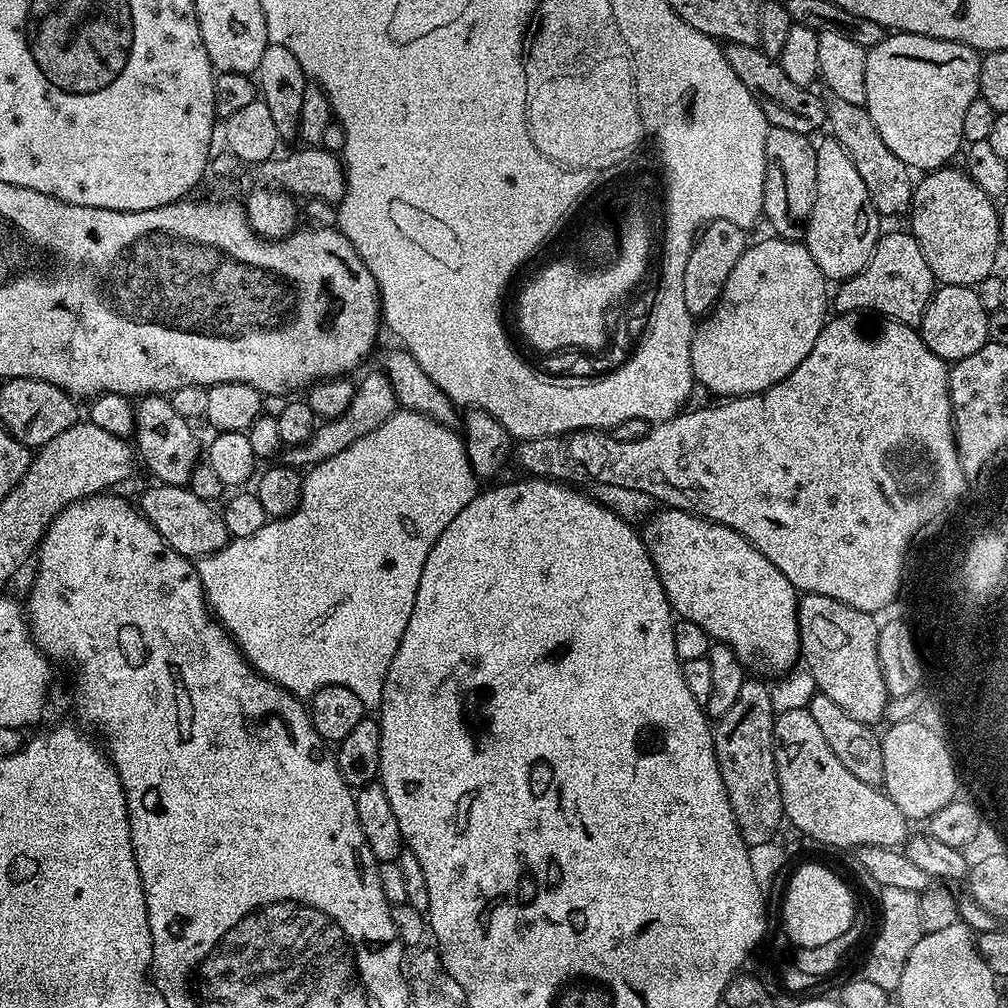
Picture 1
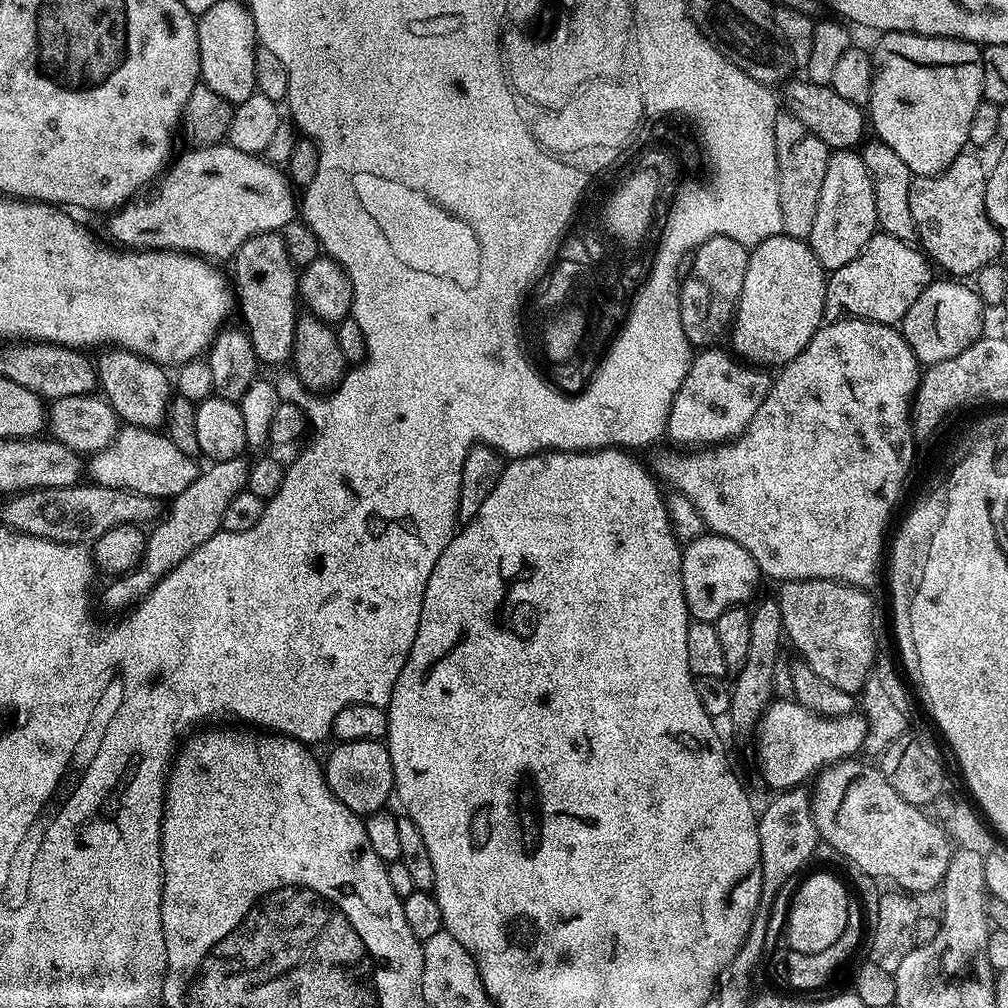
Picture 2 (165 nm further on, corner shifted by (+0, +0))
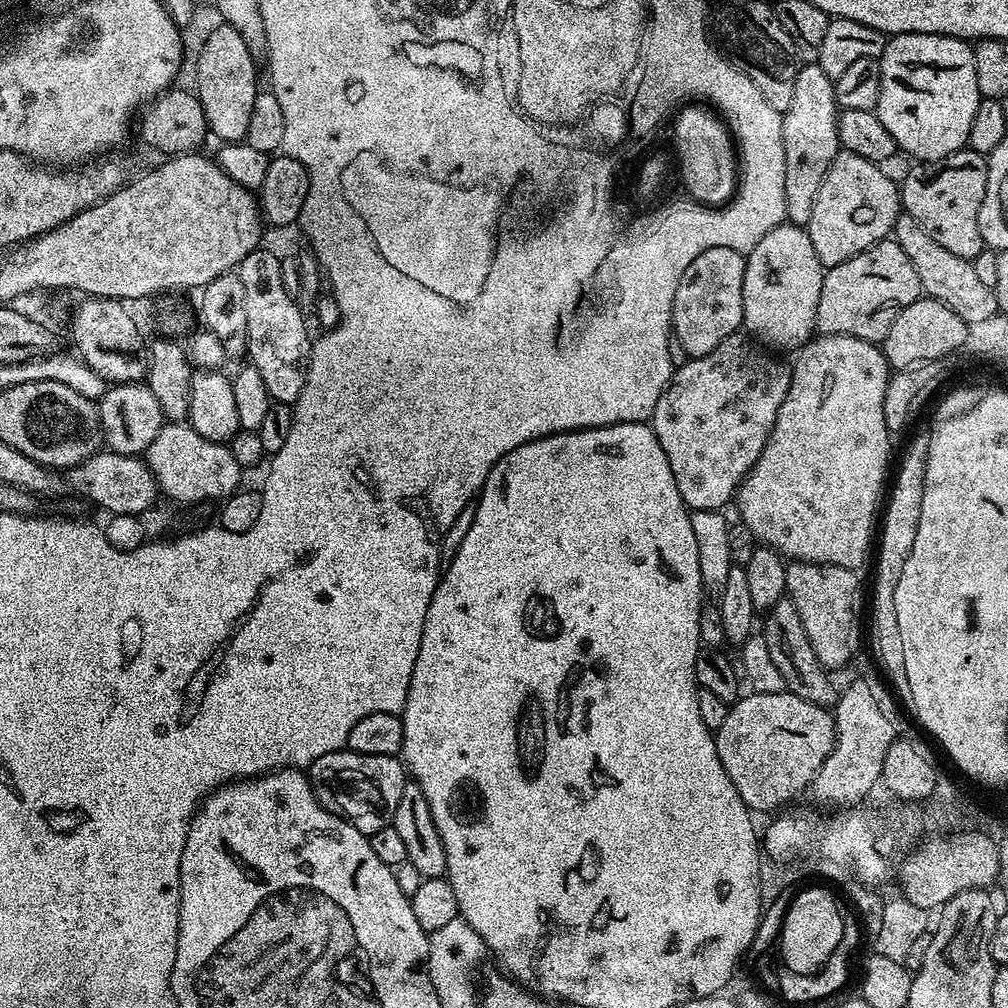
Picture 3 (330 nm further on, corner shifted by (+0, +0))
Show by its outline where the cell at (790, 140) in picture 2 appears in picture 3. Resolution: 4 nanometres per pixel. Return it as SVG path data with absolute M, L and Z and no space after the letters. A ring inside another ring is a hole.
M808 62L801 67L794 86L794 102L790 102L788 111L783 113L784 145L786 146L786 220L789 224L807 226L814 214L814 204L822 182L842 149L840 147L840 117L836 100L835 83L826 75L819 63Z

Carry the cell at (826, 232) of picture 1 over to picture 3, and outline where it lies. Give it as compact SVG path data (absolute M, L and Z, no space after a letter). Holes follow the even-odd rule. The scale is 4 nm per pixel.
M841 151L834 158L822 182L822 190L818 190L814 214L806 226L810 242L814 242L814 250L825 269L873 248L895 229L896 220L902 215L900 189L897 181L892 181L884 171L881 165L853 152Z

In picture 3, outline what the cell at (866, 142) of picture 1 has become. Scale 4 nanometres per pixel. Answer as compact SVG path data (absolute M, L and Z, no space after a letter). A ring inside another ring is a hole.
M906 214L896 220L894 239L898 246L902 246L906 258L914 262L914 270L918 270L918 282L925 297L949 307L968 325L984 322L997 315L996 293L993 288L978 279L971 260L958 258L958 254L950 254L946 246L934 242L934 238L930 238L930 234L926 234L926 230L922 230L922 226L918 226L918 222L914 222L914 218Z

